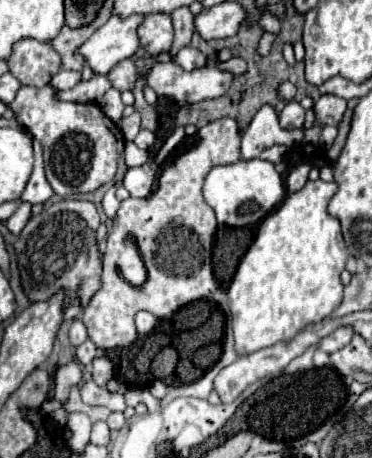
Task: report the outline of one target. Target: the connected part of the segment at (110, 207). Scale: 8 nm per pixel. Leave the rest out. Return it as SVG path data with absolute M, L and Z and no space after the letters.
M122 182L114 184L114 188L110 188L110 190L106 192L104 200L102 200L102 206L104 206L104 212L108 214L108 218L114 218L114 214L116 214L116 210L118 210L118 206L120 206L120 202L118 202L118 200L116 200L116 196L114 196L114 190L116 190L120 184L122 184Z

